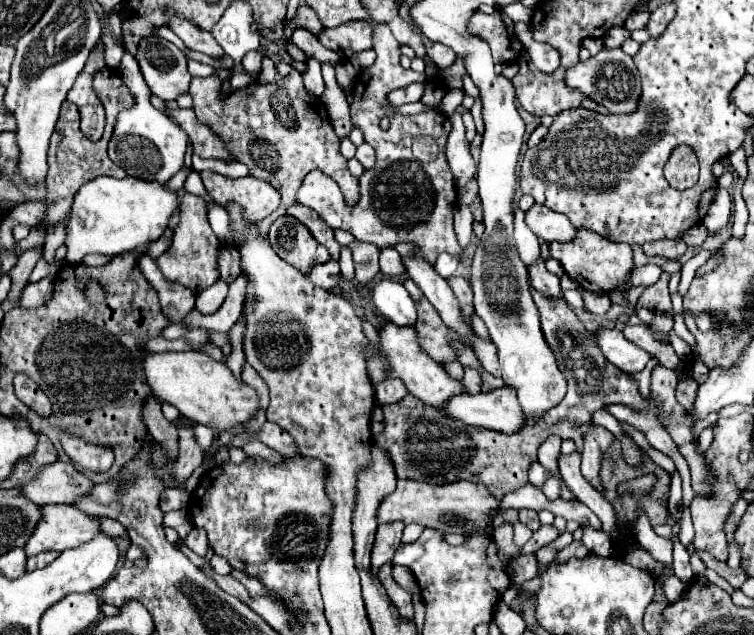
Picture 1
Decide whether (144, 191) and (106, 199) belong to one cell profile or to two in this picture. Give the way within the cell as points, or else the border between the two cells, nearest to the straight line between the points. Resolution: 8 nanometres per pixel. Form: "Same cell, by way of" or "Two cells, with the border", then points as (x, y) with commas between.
Same cell, by way of (125, 197)

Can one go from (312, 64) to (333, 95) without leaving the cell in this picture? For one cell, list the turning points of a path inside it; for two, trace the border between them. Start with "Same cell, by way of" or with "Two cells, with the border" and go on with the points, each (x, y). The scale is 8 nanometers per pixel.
Two cells, with the border (321, 61), (321, 73), (325, 82), (325, 90), (321, 97)

